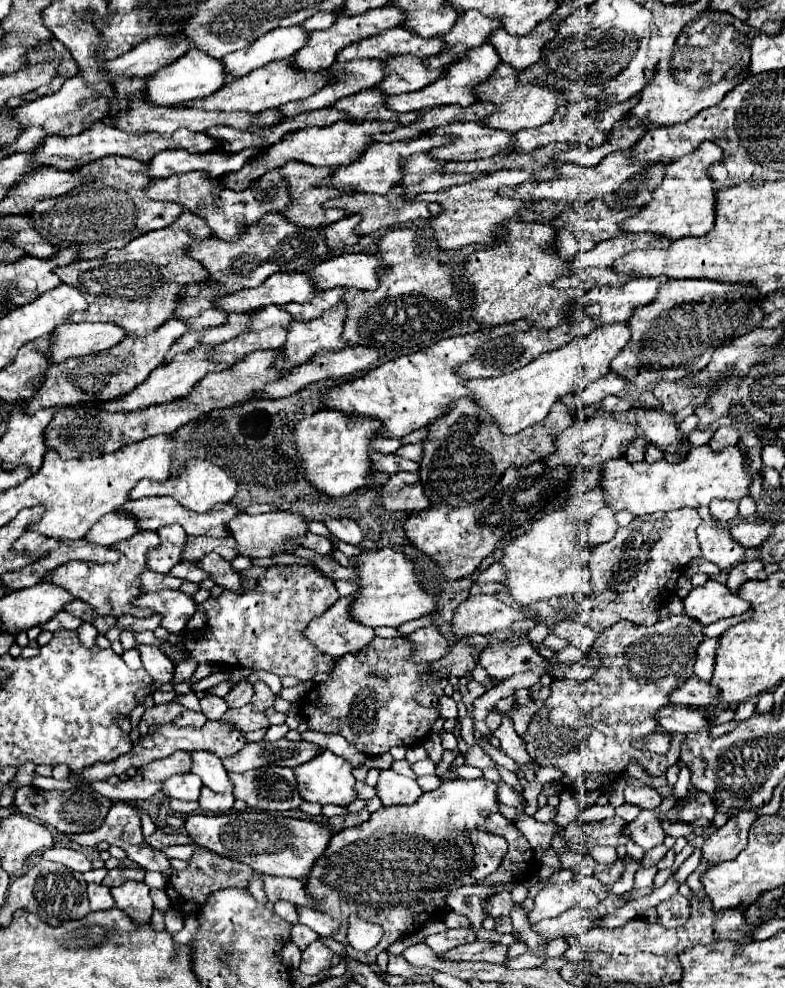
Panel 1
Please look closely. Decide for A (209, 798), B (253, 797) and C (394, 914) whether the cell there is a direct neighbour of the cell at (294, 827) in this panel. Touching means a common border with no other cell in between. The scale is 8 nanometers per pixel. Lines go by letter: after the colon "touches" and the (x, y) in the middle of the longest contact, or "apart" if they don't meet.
A: touches (214, 814)
B: touches (263, 812)
C: touches (318, 857)

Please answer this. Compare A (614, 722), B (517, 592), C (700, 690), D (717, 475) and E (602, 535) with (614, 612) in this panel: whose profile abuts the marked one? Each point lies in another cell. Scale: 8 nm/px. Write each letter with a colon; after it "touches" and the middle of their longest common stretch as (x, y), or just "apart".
A: touches (630, 622)
B: touches (590, 573)
C: apart
D: touches (668, 511)
E: touches (607, 540)

